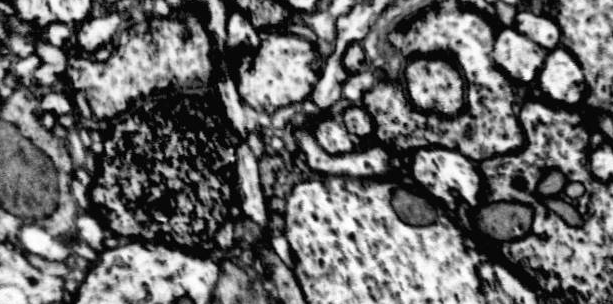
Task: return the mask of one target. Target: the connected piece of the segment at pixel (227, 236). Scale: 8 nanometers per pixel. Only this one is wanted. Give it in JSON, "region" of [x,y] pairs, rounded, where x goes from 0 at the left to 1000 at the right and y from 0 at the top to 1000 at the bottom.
{"region":[[[370,727],[370,734],[364,734],[357,753],[354,753],[354,766],[351,766],[351,793],[354,793],[354,806],[361,813],[361,819],[374,819],[377,806],[380,806],[380,727]]]}

